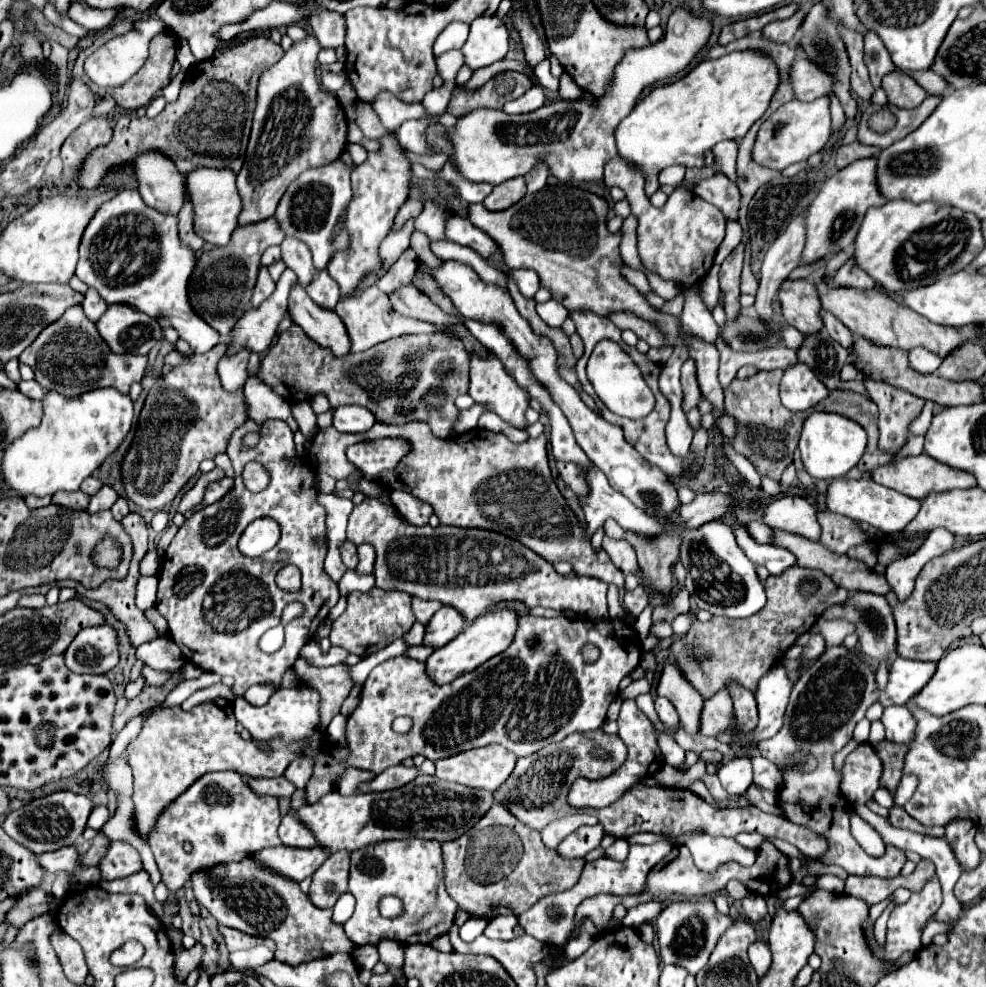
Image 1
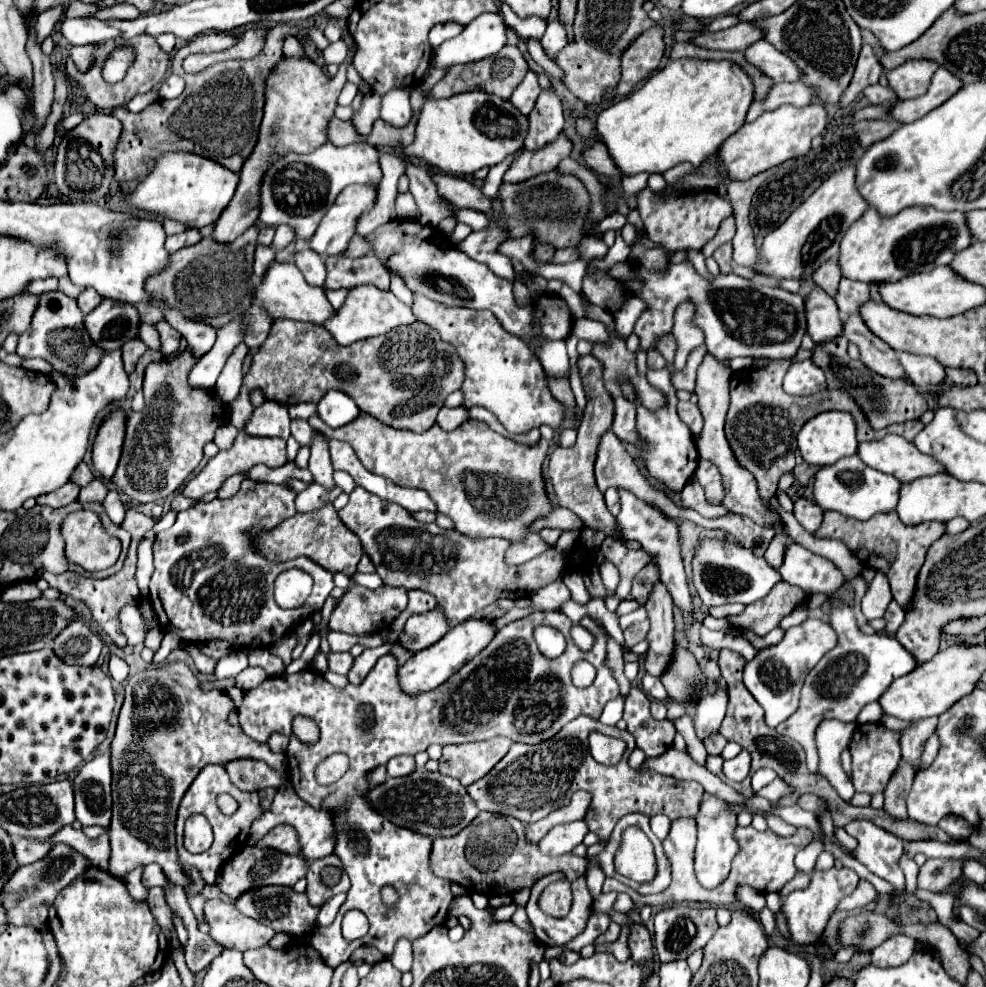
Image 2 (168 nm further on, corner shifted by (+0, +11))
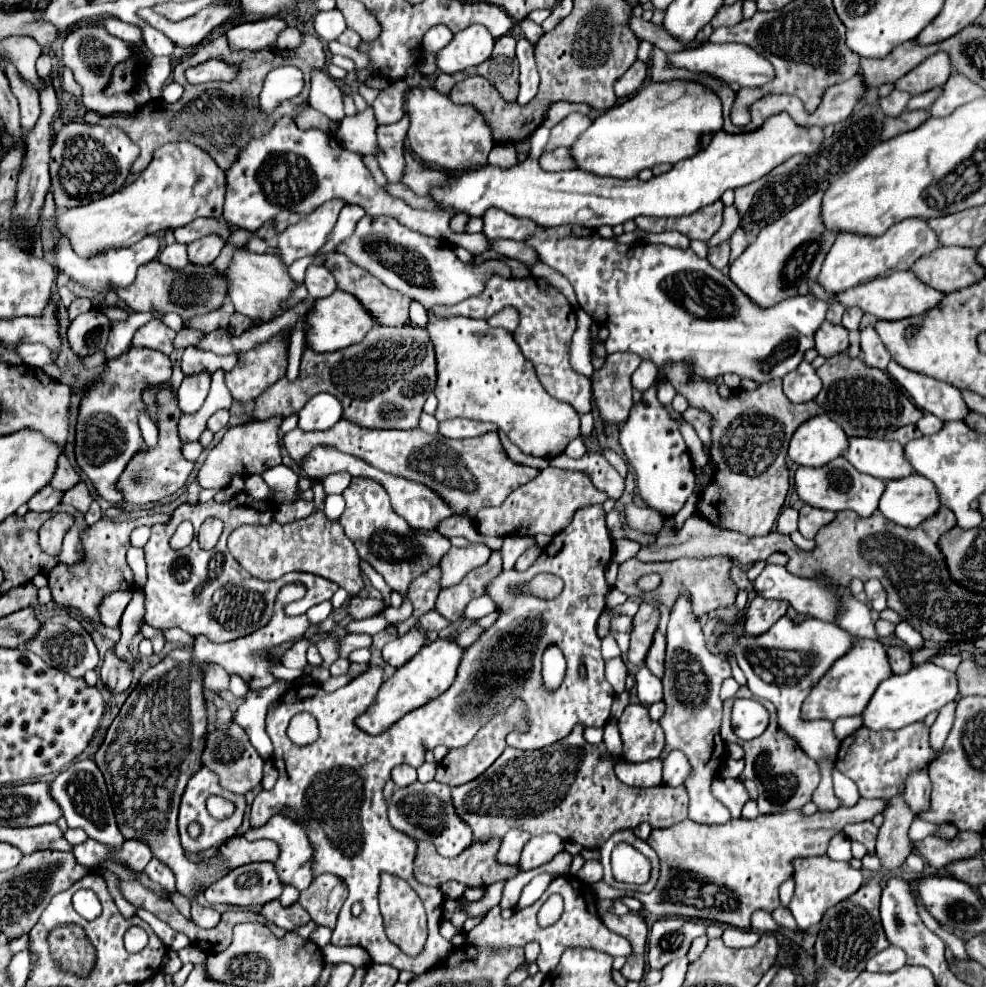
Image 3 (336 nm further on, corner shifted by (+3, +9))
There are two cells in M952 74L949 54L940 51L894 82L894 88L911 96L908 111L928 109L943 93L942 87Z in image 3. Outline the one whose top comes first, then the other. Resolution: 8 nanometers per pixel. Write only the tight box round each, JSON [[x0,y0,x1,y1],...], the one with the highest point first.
[[894,51,954,96],[908,87,943,111]]

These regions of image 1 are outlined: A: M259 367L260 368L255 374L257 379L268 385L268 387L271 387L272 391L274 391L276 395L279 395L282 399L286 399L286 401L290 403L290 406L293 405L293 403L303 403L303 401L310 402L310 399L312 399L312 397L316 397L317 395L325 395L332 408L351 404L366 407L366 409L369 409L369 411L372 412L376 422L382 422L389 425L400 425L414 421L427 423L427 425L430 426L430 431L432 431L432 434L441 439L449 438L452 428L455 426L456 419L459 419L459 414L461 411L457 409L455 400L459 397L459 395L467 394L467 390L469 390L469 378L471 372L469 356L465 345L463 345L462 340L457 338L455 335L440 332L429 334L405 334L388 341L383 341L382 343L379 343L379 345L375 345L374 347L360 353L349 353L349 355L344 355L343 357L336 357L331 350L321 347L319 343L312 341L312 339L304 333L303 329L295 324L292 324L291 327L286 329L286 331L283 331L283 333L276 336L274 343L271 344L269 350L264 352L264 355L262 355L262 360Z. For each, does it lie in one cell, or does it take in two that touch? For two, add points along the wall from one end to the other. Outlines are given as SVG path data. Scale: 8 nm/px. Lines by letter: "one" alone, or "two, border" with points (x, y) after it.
A: one

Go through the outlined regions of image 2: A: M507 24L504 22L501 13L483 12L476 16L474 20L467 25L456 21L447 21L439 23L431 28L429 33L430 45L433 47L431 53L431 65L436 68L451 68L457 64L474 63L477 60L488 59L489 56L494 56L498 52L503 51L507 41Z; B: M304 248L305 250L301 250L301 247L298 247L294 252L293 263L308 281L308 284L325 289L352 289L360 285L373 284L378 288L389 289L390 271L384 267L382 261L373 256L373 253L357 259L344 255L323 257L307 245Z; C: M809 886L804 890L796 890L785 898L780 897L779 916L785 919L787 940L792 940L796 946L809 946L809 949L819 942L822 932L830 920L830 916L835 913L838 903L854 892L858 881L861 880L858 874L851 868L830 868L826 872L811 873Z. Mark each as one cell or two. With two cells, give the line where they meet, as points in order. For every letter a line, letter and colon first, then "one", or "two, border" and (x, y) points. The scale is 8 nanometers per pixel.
A: two, border (465, 25), (456, 35), (433, 49)
B: two, border (325, 257), (325, 272), (323, 286)
C: one

